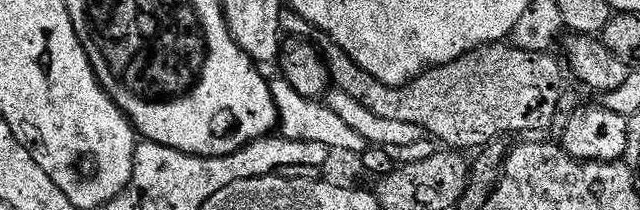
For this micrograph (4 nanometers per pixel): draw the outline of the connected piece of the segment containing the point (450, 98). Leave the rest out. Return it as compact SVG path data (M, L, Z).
M492 44L489 46L478 46L477 49L471 50L465 56L461 56L460 58L458 58L457 60L453 60L449 64L445 64L444 66L434 66L434 68L432 68L431 70L427 70L424 74L419 74L416 78L411 79L411 81L408 82L407 85L405 86L382 86L382 84L378 80L376 80L376 78L373 75L371 75L369 72L365 72L361 67L359 67L357 63L355 63L354 60L352 60L352 58L348 56L348 54L345 54L342 52L335 52L335 55L333 55L332 58L328 57L326 59L326 63L327 63L327 72L328 72L330 81L334 83L337 89L339 89L341 92L345 92L345 96L353 96L353 100L357 100L357 104L363 104L365 108L369 108L369 112L373 112L374 115L381 116L385 120L397 120L401 124L413 124L416 128L416 131L422 132L422 130L424 130L425 133L432 134L432 136L435 137L437 141L443 142L439 144L442 144L444 147L447 147L447 148L463 148L459 146L475 146L474 148L482 148L490 142L494 142L496 140L502 139L504 136L507 136L503 134L523 134L526 132L526 130L543 130L546 128L547 125L550 124L551 121L554 120L555 113L557 113L559 110L559 101L561 101L563 98L563 70L564 70L564 67L561 65L561 62L560 62L561 67L559 67L558 60L555 58L551 58L551 57L555 57L555 56L552 56L550 53L530 54L529 52L525 52L524 50L518 50L517 47L512 46L510 44Z

